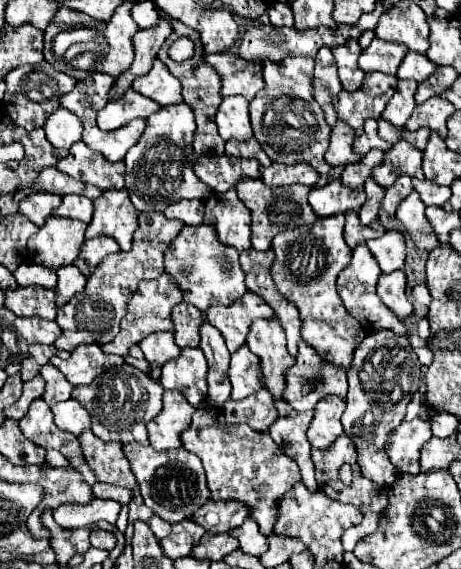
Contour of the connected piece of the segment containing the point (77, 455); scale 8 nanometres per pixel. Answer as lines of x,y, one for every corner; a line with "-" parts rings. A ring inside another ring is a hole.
43,398
33,400
27,414
21,418
19,426
21,426
21,432
25,434
27,440
31,440
43,448
59,450
69,460
69,464
73,468
77,468
77,472
83,476
83,480
89,486
95,484
95,476
91,474
91,470
83,458
83,452
79,448
79,440
73,434
57,428
57,424
53,422
51,408
45,404

